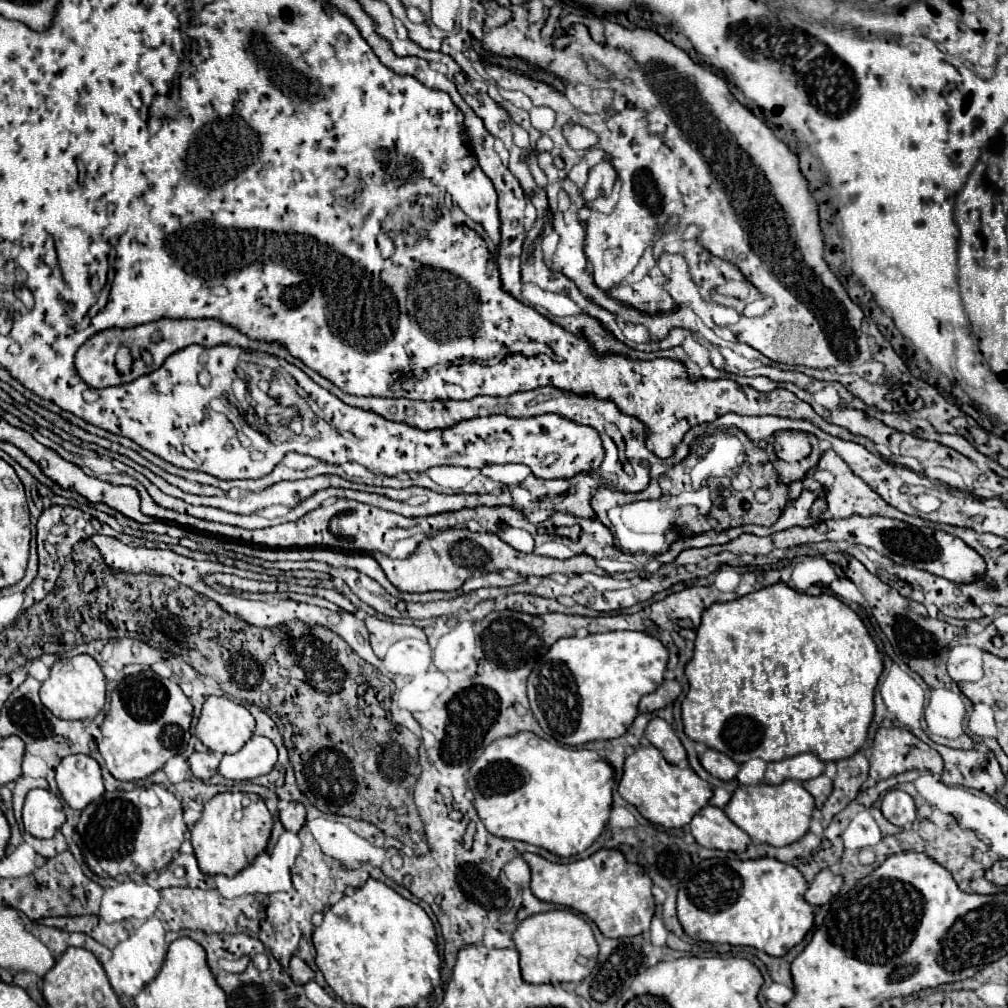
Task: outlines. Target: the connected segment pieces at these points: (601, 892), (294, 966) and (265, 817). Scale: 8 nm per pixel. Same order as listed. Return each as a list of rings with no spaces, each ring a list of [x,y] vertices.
[[[599,850],[577,862],[549,862],[539,854],[523,854],[531,868],[531,892],[543,900],[569,906],[591,918],[609,938],[625,938],[649,932],[655,914],[651,878],[639,864],[629,864],[619,850]]]
[[[291,958],[291,966],[289,966],[289,976],[295,984],[307,984],[313,980],[313,970],[301,960],[301,958]]]
[[[225,792],[213,796],[205,808],[203,816],[191,830],[191,844],[199,862],[199,868],[205,874],[225,874],[233,876],[249,866],[255,856],[259,856],[271,836],[273,818],[265,802],[257,794],[245,792]]]

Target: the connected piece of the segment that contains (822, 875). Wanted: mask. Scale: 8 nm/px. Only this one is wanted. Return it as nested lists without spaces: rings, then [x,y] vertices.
[[[829,868],[827,870],[821,870],[815,880],[811,882],[809,890],[805,892],[805,900],[809,904],[815,904],[815,906],[821,906],[825,902],[829,902],[843,886],[843,876],[839,874],[833,874]]]

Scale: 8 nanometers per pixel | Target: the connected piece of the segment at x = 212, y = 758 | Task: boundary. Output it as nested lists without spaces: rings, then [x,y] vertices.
[[[193,752],[189,756],[189,766],[191,766],[191,772],[201,778],[201,780],[209,780],[215,772],[217,772],[217,766],[219,766],[219,760],[213,752]]]

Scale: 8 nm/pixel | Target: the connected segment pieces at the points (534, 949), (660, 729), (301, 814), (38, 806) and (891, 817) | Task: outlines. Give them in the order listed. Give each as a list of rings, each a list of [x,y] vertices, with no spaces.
[[[569,910],[533,914],[517,926],[513,940],[521,954],[523,980],[529,984],[581,982],[597,967],[599,946],[595,942],[593,930],[585,918]]]
[[[653,718],[645,728],[645,736],[669,764],[679,764],[681,760],[685,760],[685,748],[681,740],[663,718]]]
[[[281,802],[279,820],[285,826],[285,830],[299,832],[305,824],[305,806],[301,802]]]
[[[35,788],[27,794],[23,806],[25,830],[37,838],[51,838],[65,822],[61,800],[43,788]]]
[[[889,790],[883,798],[881,812],[891,824],[901,826],[901,828],[909,826],[917,816],[917,808],[915,808],[913,798],[903,790]]]

